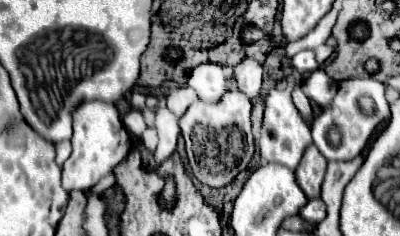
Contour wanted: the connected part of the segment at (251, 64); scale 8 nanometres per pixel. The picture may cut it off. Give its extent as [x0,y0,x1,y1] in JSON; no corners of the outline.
[234,57,262,97]

